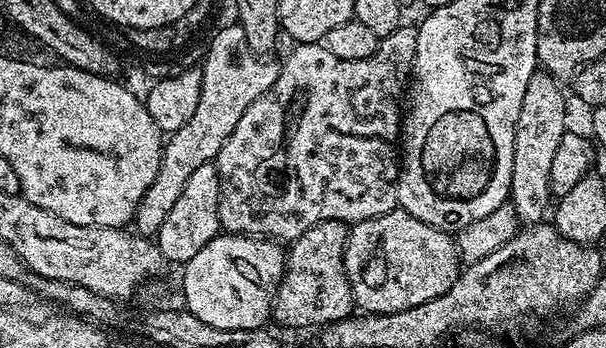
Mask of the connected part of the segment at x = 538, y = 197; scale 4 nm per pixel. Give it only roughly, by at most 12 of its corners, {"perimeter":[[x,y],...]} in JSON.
{"perimeter":[[537,70],[514,123],[509,202],[525,224],[551,204],[569,126],[556,77]]}

